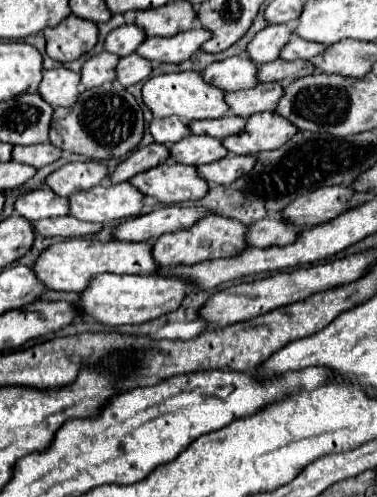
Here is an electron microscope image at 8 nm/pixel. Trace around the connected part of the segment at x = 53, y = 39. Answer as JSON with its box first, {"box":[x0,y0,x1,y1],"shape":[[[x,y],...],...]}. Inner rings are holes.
{"box":[45,16,99,62],"shape":[[[67,16],[57,26],[45,30],[47,54],[57,62],[73,62],[81,54],[87,54],[97,44],[99,30],[93,22],[77,16]]]}

